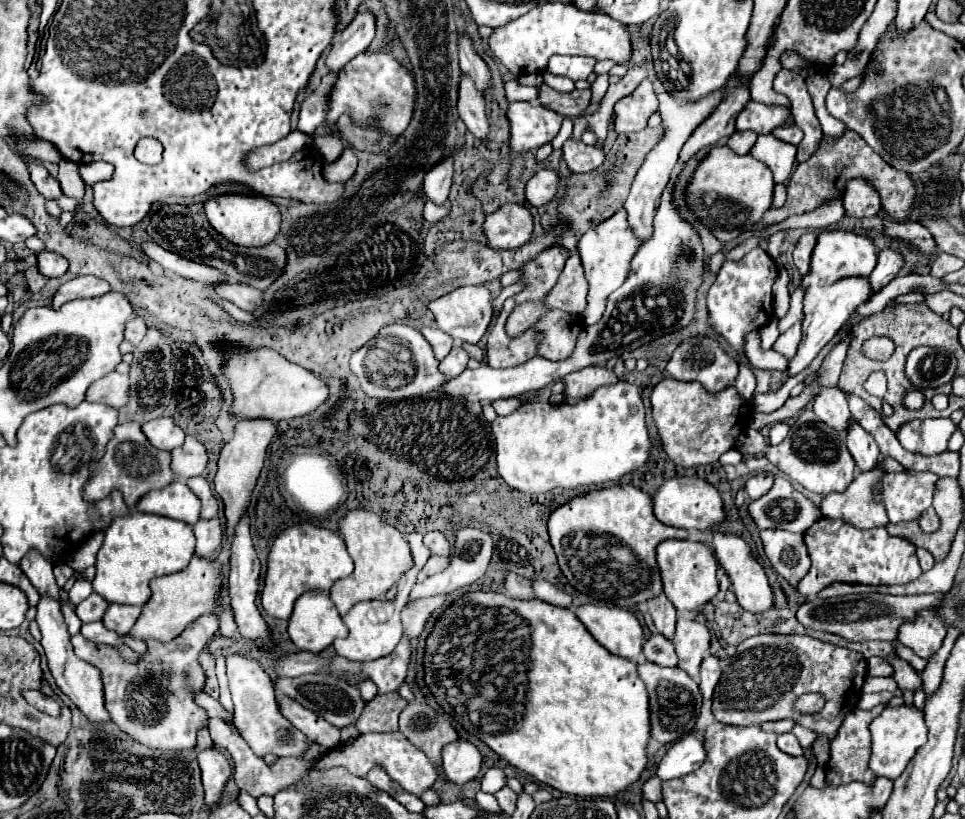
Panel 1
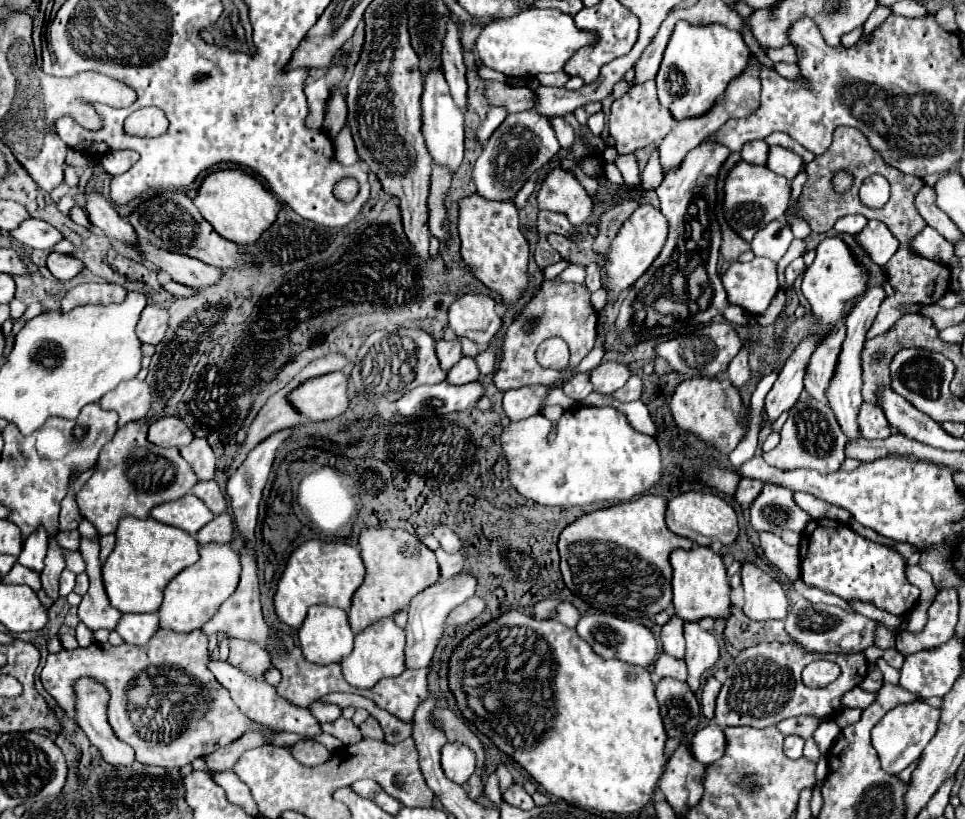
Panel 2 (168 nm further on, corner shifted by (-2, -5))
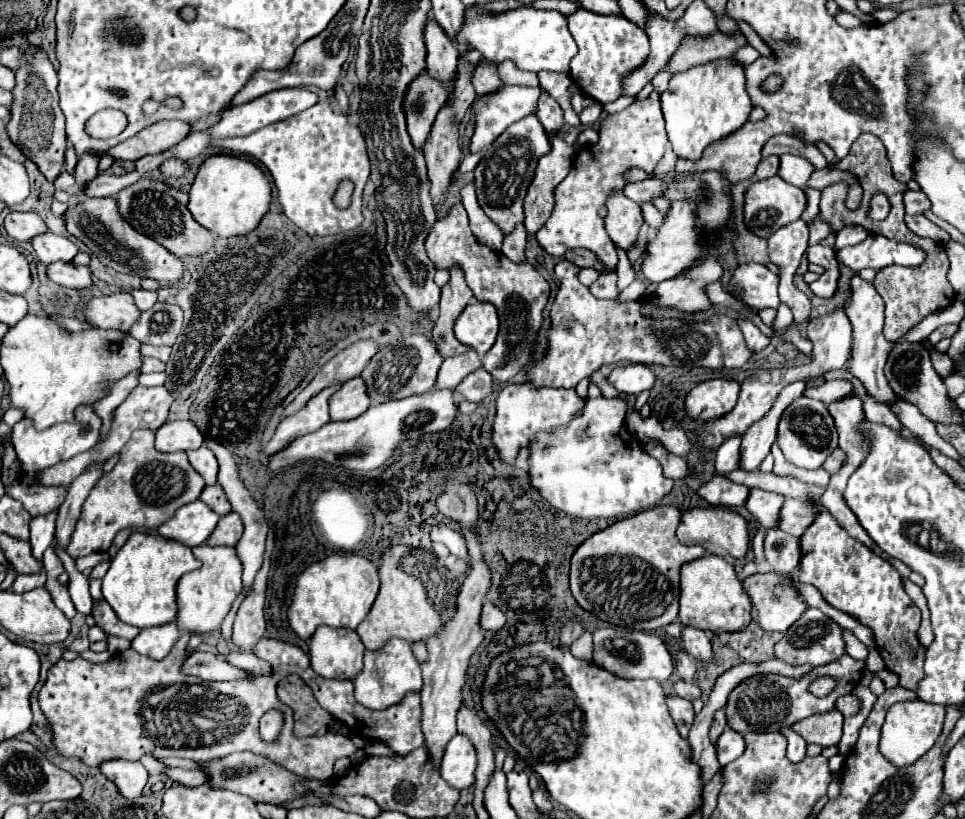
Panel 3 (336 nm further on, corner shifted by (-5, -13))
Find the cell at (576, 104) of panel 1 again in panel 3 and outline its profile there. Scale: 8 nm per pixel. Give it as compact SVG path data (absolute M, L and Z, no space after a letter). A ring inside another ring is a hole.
M482 63L476 67L476 73L474 73L474 89L476 89L476 95L492 95L496 93L500 87L502 87L502 81L496 73L496 67L492 63Z

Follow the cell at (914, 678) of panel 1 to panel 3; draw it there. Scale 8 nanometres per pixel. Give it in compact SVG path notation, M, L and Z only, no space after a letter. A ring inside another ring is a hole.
M846 631L846 635L844 635L844 641L846 641L846 645L848 645L848 655L850 657L854 657L854 659L866 659L868 657L868 649L850 633L850 631Z

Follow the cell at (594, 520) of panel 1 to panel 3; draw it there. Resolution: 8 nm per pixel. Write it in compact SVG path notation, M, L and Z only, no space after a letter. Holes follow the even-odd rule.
M656 505L632 517L612 523L604 531L588 537L570 559L570 591L578 605L606 621L610 625L622 625L626 629L656 631L666 627L678 617L678 573L682 563L694 561L706 555L704 547L688 547L676 539L676 527L680 521L680 511L672 505Z

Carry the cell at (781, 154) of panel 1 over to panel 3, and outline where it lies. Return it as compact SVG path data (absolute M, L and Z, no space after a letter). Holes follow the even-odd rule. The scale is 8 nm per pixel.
M782 155L780 157L780 171L778 171L778 175L784 181L788 181L788 183L800 187L800 189L806 185L806 181L810 179L812 171L814 171L814 167L800 155Z

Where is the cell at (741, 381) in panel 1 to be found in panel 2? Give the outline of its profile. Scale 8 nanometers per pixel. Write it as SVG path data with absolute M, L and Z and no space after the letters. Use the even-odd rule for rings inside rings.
M753 337L747 339L747 343L743 345L743 349L737 353L737 357L727 367L727 375L729 375L729 379L731 379L731 383L735 387L741 387L743 383L747 383L753 377L753 373L749 371L749 365L747 365L747 357L749 357L751 343L753 343Z

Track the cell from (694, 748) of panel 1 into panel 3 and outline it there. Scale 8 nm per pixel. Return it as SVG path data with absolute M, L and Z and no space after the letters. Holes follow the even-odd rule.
M724 729L724 733L718 737L718 743L716 743L716 757L720 761L720 765L728 765L732 763L734 759L738 759L742 753L744 753L746 745L744 745L744 739L740 733L736 733L734 729Z

